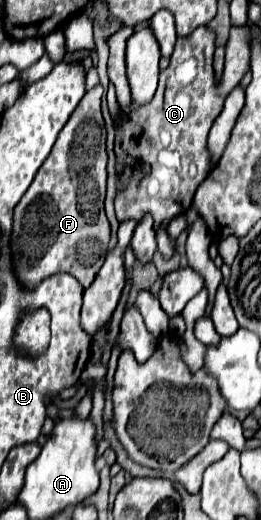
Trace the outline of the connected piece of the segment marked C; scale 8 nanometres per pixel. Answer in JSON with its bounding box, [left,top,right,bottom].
[116,26,226,257]

